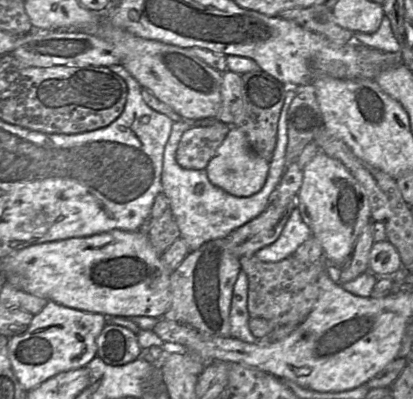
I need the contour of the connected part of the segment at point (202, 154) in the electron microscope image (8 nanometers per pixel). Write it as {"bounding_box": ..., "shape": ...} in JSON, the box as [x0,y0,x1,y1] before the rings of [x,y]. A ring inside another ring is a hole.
{"bounding_box":[176,122,231,170],"shape":[[[223,122],[186,130],[176,150],[176,162],[185,169],[203,170],[216,154],[231,126]]]}

